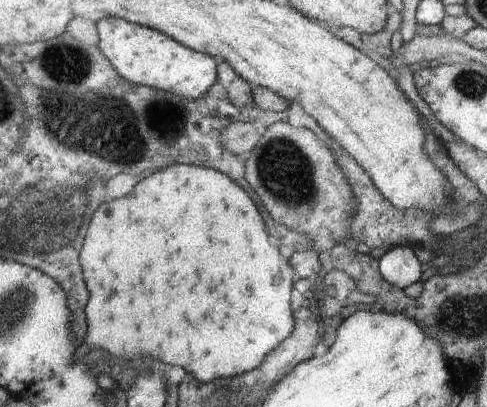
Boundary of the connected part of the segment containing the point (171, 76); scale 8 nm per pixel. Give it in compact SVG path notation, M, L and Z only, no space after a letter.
M107 18L97 24L99 48L111 61L119 76L133 84L172 92L187 100L203 99L217 78L217 60L206 53L187 48L158 30L131 24L119 18Z

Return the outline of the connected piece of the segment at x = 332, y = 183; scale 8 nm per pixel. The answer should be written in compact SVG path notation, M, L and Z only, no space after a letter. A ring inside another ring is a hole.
M283 120L273 122L262 130L257 144L245 157L245 180L255 190L281 231L303 235L316 253L327 252L339 244L341 239L351 238L349 220L351 216L355 216L355 196L351 194L351 186L335 164L333 154L324 141L309 129L293 127Z

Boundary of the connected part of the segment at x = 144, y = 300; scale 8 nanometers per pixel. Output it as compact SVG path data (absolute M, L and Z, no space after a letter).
M175 163L157 174L151 174L149 178L141 180L135 186L133 194L101 204L86 234L81 260L84 275L87 276L87 286L91 288L91 304L87 304L87 320L91 322L91 336L87 334L87 342L95 344L97 348L109 350L111 354L121 358L151 356L169 362L173 366L183 366L187 372L195 374L203 384L211 382L217 376L235 377L257 368L262 363L263 356L273 350L275 344L279 344L291 334L293 317L289 300L293 283L297 279L287 259L283 258L279 250L271 246L267 240L269 238L265 234L263 220L253 200L235 182L221 176L215 169Z

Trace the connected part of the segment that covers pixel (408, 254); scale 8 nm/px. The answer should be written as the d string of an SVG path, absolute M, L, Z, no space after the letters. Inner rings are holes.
M395 246L386 250L377 259L378 273L381 278L403 290L413 282L419 281L421 264L409 247Z

